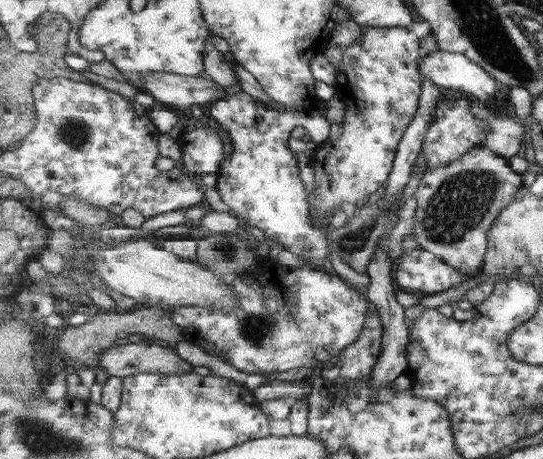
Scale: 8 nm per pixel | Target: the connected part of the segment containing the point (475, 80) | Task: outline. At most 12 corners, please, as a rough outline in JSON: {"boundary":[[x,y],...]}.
{"boundary":[[436,49],[421,76],[485,102],[502,85],[464,54]]}

